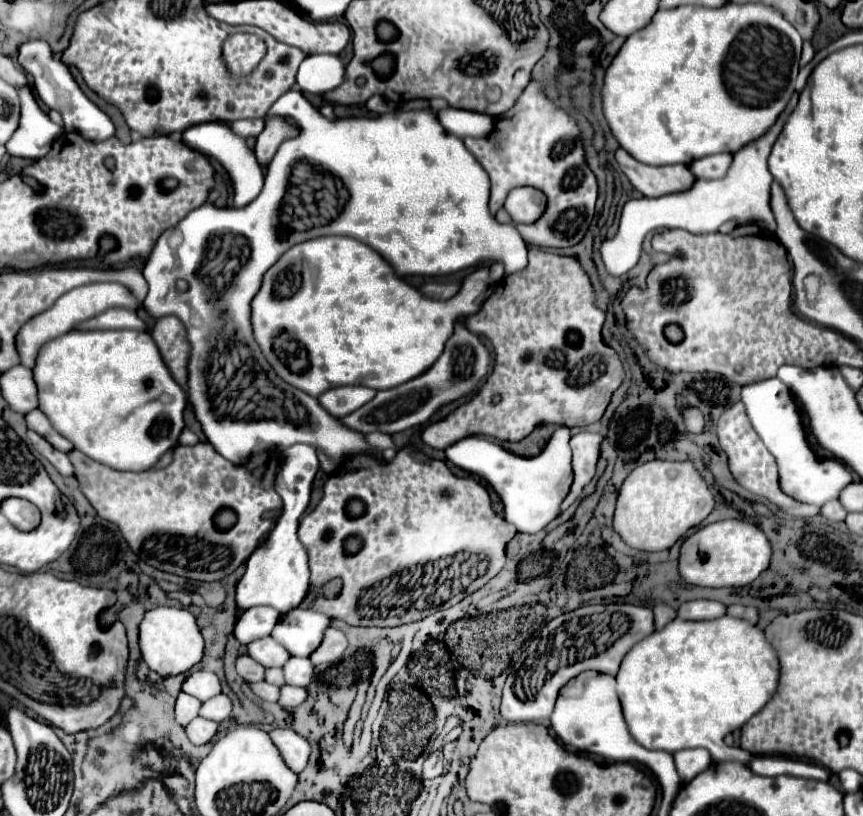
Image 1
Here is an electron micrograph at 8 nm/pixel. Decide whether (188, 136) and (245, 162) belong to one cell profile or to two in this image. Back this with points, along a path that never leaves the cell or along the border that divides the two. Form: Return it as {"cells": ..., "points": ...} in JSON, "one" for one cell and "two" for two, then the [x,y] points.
{"cells":"one","points":[[217,140]]}

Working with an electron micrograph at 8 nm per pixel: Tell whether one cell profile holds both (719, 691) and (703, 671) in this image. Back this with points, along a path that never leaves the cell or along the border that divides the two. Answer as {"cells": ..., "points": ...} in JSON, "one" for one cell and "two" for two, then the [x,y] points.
{"cells":"one","points":[[713,681]]}

